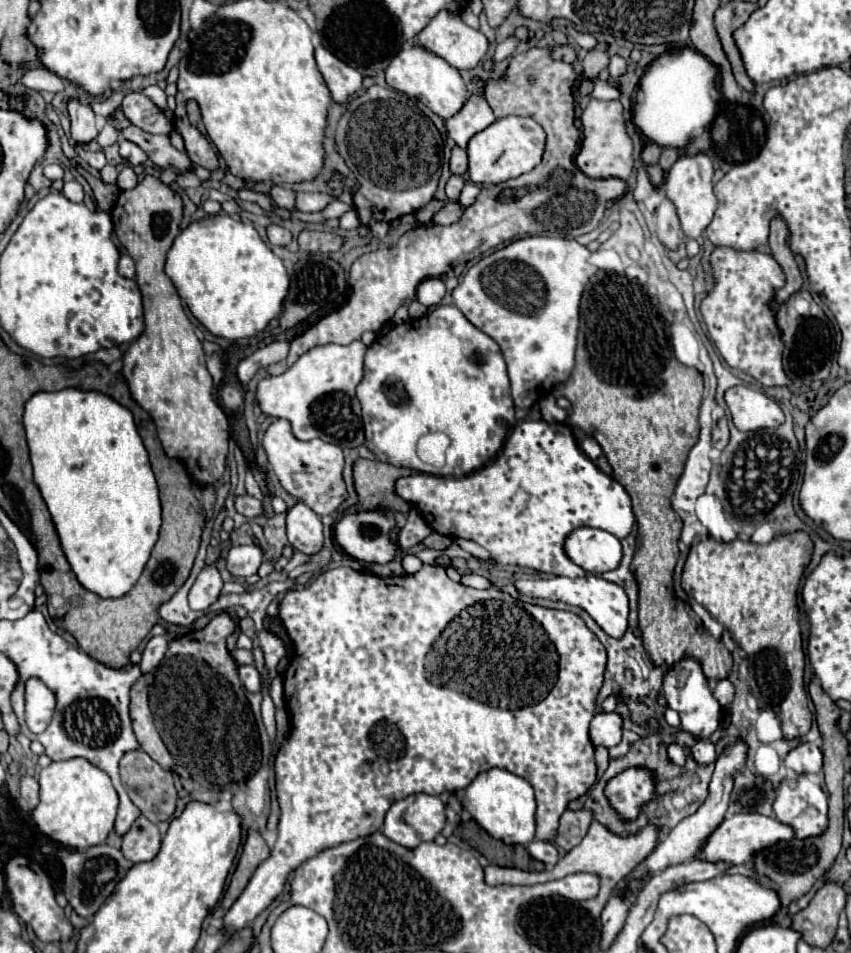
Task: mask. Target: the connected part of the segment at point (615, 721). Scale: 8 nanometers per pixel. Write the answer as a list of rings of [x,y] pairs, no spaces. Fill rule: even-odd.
[[[597,713],[591,721],[591,741],[603,747],[615,747],[623,735],[623,717],[619,713]]]

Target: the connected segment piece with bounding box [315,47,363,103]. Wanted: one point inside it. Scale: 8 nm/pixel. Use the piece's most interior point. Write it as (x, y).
(342, 80)

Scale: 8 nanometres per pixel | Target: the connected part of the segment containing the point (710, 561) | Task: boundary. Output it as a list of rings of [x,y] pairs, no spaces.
[[[805,531],[777,535],[765,545],[755,545],[751,539],[725,543],[707,537],[691,545],[691,561],[687,557],[683,569],[685,593],[695,597],[721,625],[727,625],[751,659],[747,677],[751,693],[759,709],[771,707],[779,713],[787,739],[805,735],[813,723],[803,681],[805,653],[797,603],[797,587],[811,561],[811,553],[813,541]]]

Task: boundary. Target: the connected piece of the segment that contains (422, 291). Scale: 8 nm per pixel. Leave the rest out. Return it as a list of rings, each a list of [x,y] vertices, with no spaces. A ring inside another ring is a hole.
[[[425,279],[419,287],[417,287],[417,301],[421,305],[425,305],[427,309],[435,307],[441,303],[441,299],[445,297],[445,283],[441,279]]]

